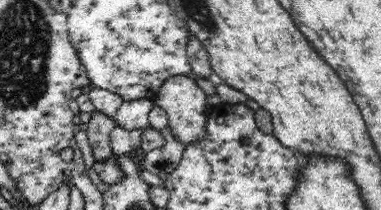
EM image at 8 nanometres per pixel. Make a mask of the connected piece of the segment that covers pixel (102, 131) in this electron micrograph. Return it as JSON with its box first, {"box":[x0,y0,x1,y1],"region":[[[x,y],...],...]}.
{"box":[87,110,117,162],"region":[[[94,110],[87,126],[87,138],[93,151],[94,162],[105,161],[110,157],[117,158],[110,144],[110,133],[117,126],[117,122],[112,117]]]}

